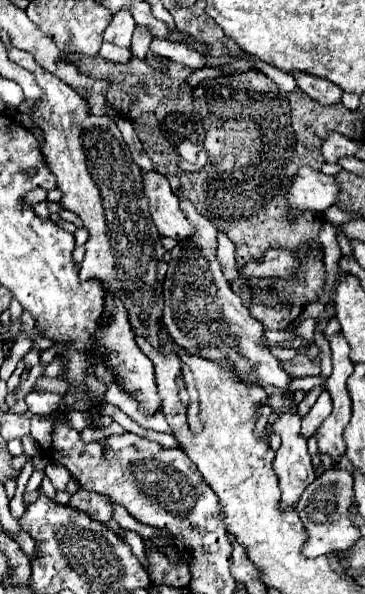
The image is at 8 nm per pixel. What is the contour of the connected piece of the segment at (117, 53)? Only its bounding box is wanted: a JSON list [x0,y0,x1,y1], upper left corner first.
[99,42,131,62]

